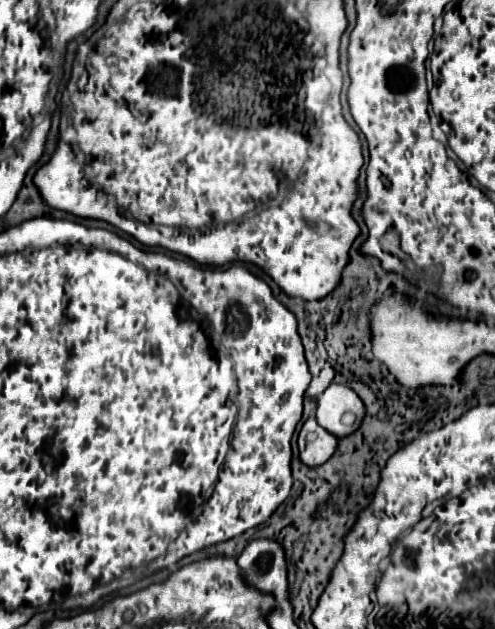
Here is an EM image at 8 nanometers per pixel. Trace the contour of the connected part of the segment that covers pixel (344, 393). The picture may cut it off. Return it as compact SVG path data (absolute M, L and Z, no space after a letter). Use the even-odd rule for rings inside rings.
M332 384L318 398L316 422L324 430L334 434L336 438L344 438L344 436L356 432L358 426L362 424L362 418L364 418L364 404L358 398L358 394L354 394L352 388L346 388L346 386L340 386L340 384ZM344 412L354 412L356 414L356 424L354 426L344 426L340 422Z

